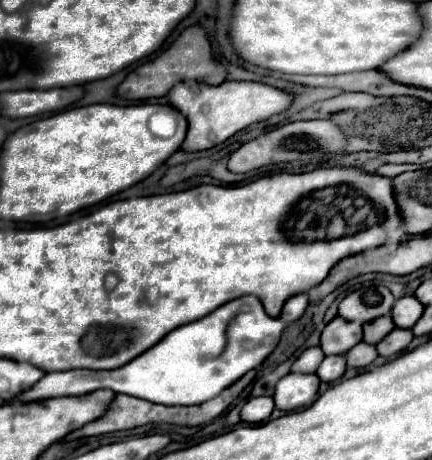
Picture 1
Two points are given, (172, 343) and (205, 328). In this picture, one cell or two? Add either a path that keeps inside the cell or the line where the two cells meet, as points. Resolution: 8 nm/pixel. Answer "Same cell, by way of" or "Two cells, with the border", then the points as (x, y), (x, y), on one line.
Same cell, by way of (188, 335)

